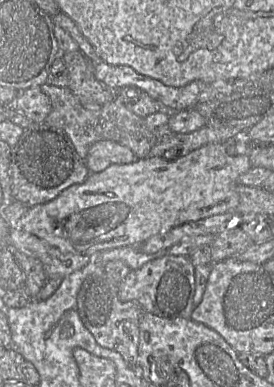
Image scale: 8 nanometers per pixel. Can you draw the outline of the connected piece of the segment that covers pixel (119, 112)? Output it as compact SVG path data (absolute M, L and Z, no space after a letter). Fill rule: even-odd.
M45 83L40 88L51 101L51 112L45 123L61 128L67 133L83 162L91 145L98 141L110 140L119 143L131 149L137 158L141 159L148 157L151 148L159 140L147 128L144 118L128 110L118 96L100 108L88 108L79 101L69 87L56 87Z

